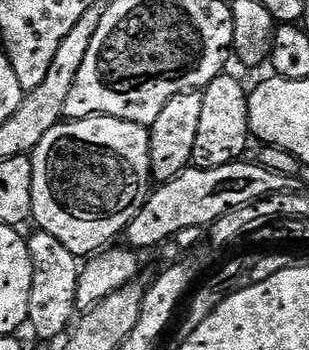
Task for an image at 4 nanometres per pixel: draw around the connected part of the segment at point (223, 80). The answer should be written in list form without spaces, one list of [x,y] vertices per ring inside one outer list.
[[[231,73],[214,77],[202,88],[202,121],[198,125],[198,137],[194,140],[191,166],[198,169],[218,169],[222,165],[243,160],[248,147],[249,92]]]

